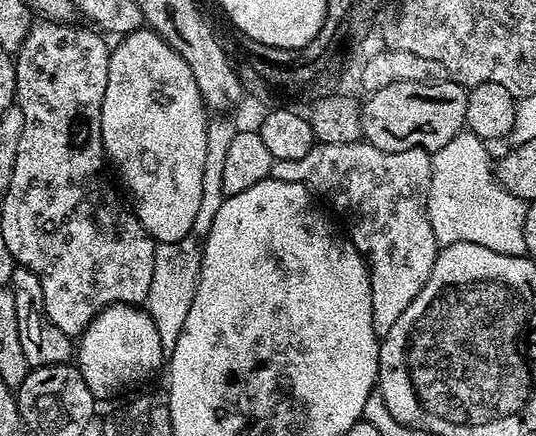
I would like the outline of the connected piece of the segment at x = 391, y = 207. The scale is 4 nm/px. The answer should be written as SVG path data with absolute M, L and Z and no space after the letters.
M365 140L352 144L316 144L308 156L300 156L300 160L274 161L270 169L270 177L285 182L303 182L315 195L327 198L334 205L333 213L350 225L348 237L353 246L362 254L366 268L370 272L372 288L372 328L380 336L400 320L404 308L420 296L420 288L428 280L438 259L440 249L436 236L432 232L432 224L426 219L426 197L430 191L429 150L409 150L408 152L384 152Z

